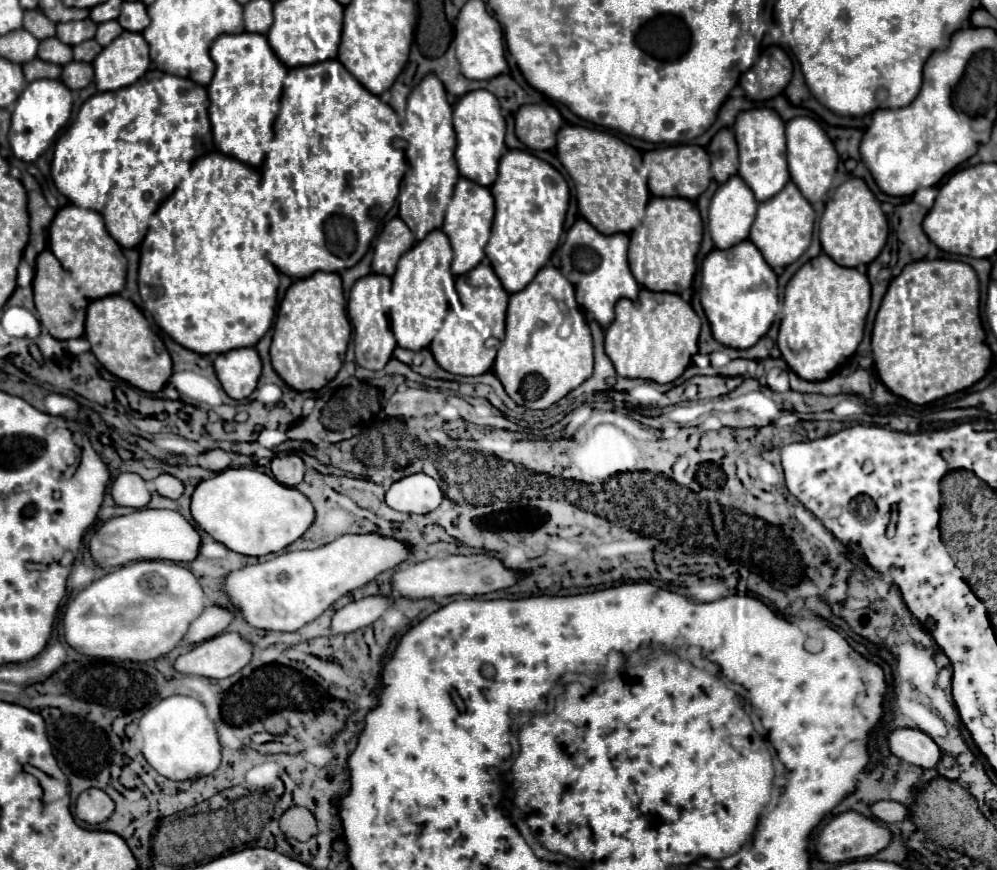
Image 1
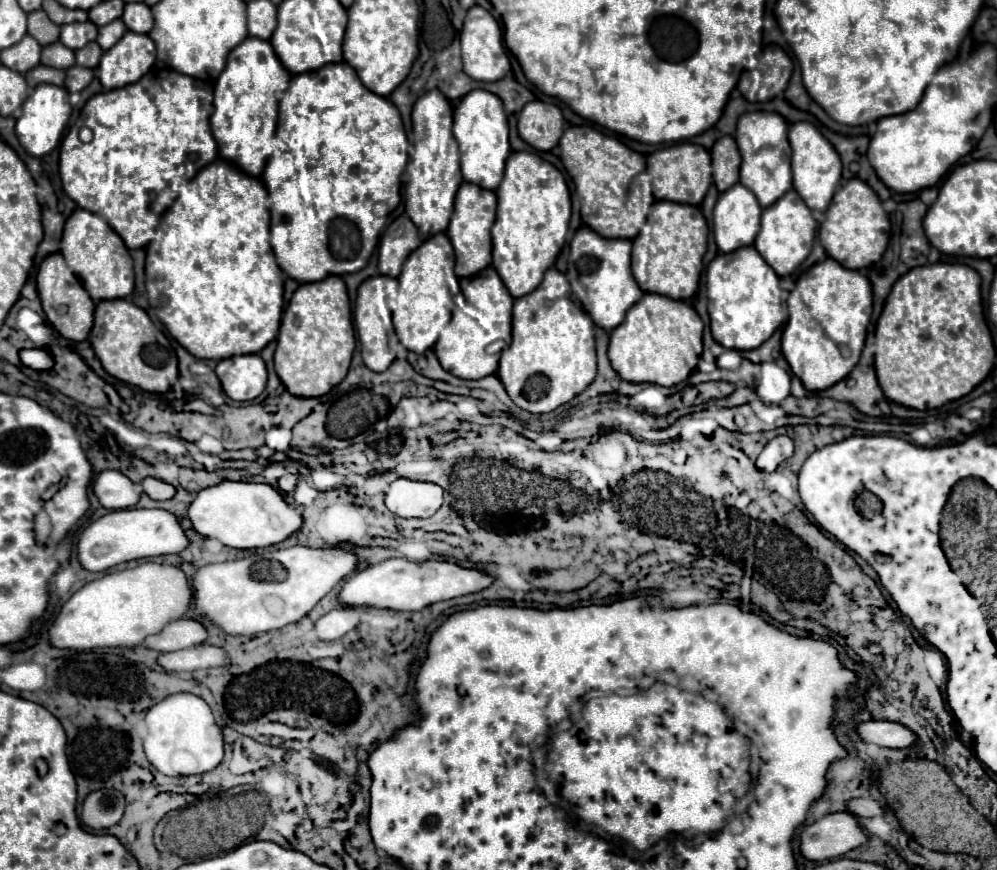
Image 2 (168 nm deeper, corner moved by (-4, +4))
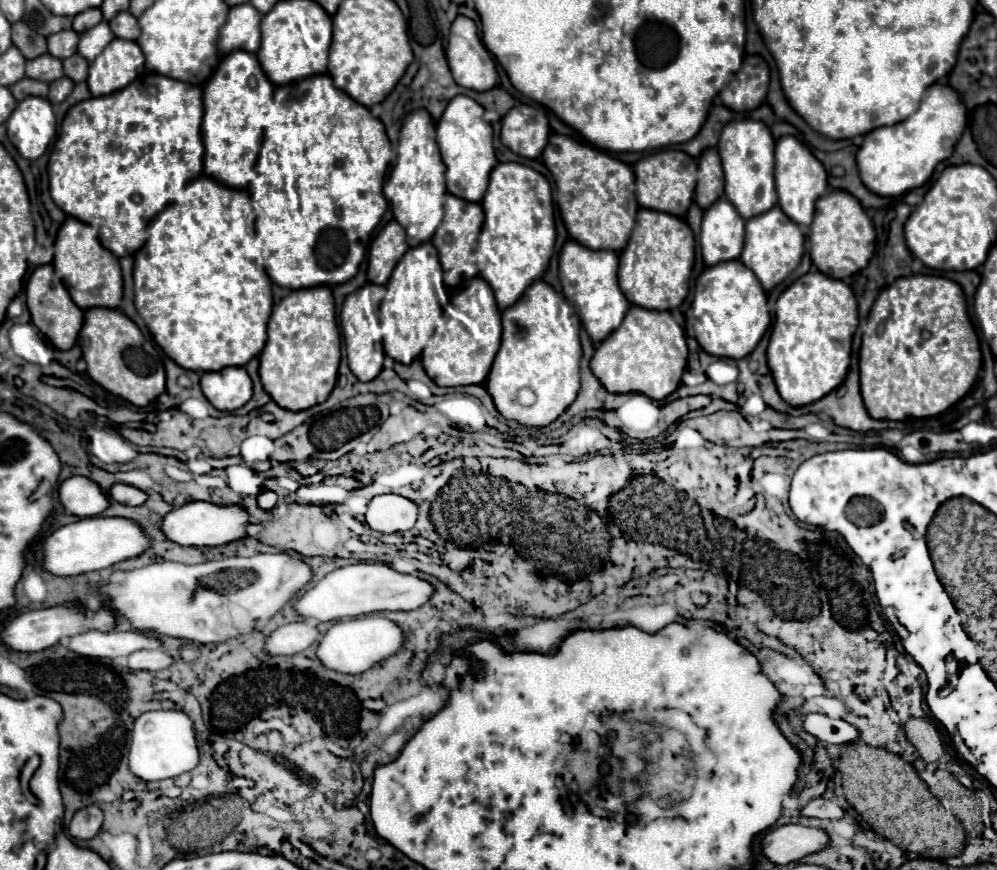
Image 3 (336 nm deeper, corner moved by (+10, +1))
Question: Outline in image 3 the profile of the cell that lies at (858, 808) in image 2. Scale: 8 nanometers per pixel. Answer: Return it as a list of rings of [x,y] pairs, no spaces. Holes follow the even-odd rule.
[[[817,797],[801,807],[801,815],[817,819],[841,819],[845,815],[845,809],[841,809],[837,801],[827,801]]]

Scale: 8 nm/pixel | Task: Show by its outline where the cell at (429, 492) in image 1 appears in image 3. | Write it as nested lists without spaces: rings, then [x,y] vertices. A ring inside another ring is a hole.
[[[377,495],[371,499],[365,521],[373,531],[409,531],[417,521],[417,505],[401,495]]]

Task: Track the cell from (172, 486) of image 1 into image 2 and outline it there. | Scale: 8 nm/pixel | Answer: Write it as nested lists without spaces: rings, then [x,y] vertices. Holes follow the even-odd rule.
[[[145,478],[139,486],[143,492],[147,492],[153,500],[169,500],[175,496],[175,486],[169,482],[163,482],[159,478]]]

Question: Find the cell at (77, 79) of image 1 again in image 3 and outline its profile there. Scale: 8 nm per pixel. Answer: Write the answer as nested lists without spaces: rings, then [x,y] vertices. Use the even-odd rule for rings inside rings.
[[[61,77],[61,81],[53,81],[49,83],[49,101],[51,103],[61,103],[73,89],[73,81],[69,81],[69,77]]]

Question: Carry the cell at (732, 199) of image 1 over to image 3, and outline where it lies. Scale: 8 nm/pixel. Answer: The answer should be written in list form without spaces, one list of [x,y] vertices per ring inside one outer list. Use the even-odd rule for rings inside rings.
[[[725,199],[715,201],[703,215],[701,225],[701,253],[705,265],[721,261],[735,261],[741,255],[745,235],[745,221]]]

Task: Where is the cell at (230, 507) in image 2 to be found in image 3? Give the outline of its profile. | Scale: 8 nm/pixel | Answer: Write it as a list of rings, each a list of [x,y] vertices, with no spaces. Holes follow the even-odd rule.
[[[193,501],[183,507],[171,509],[161,521],[161,531],[169,541],[183,545],[183,547],[185,545],[213,547],[213,545],[225,545],[229,541],[245,537],[247,535],[245,527],[249,525],[247,519],[249,519],[249,515],[245,513],[245,509],[241,509],[237,505],[225,507],[225,505],[213,505],[213,503],[205,503],[205,501]]]

